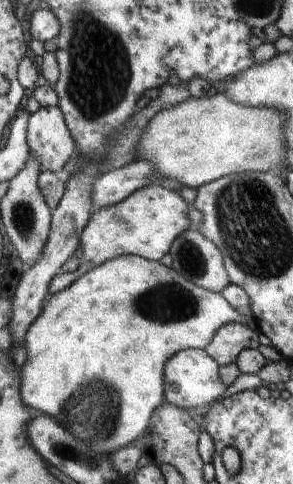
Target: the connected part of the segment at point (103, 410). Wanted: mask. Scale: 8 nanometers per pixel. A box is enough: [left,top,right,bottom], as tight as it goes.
[21,255,255,456]

